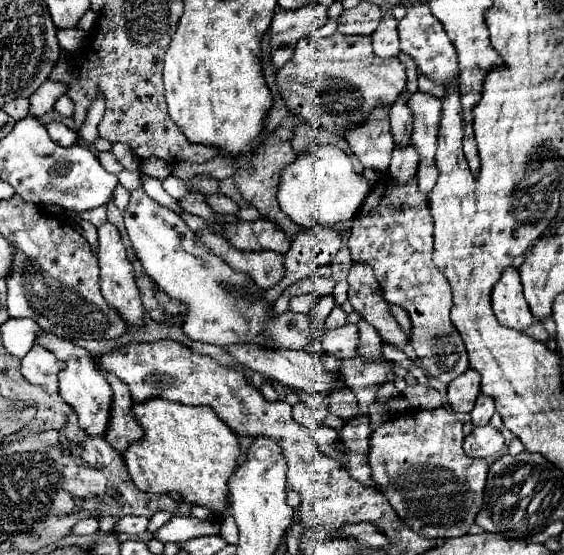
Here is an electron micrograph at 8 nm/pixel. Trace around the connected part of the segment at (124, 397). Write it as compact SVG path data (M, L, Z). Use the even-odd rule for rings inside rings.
M106 375L110 387L114 389L114 403L112 403L112 421L110 421L110 431L106 431L106 441L110 447L114 447L116 453L124 453L134 441L144 439L144 429L136 421L132 413L132 397L128 387L120 381L114 379L114 375Z

